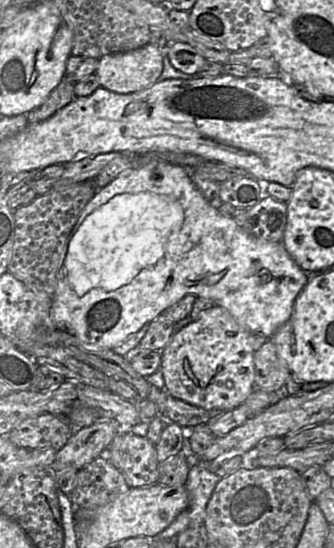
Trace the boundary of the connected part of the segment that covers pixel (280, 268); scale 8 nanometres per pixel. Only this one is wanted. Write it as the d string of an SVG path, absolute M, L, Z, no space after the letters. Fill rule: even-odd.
M151 161L141 167L125 170L107 186L99 188L82 210L68 237L69 247L66 258L61 261L60 257L58 283L52 296L51 310L53 320L66 325L68 332L74 334L85 345L112 350L129 335L154 321L167 308L189 294L212 300L215 305L227 309L242 328L252 334L261 334L268 339L291 317L295 300L310 276L292 260L282 242L253 238L233 218L223 215L219 209L211 206L192 182L191 171L192 169L165 161Z

